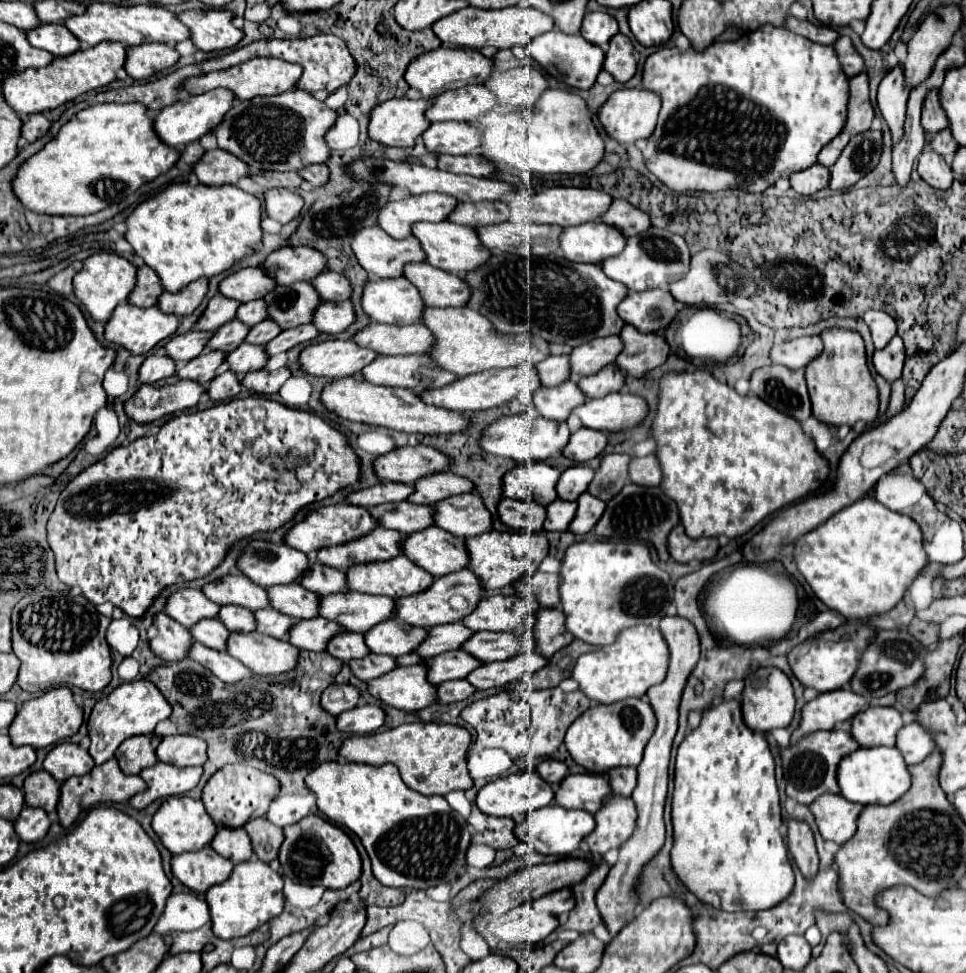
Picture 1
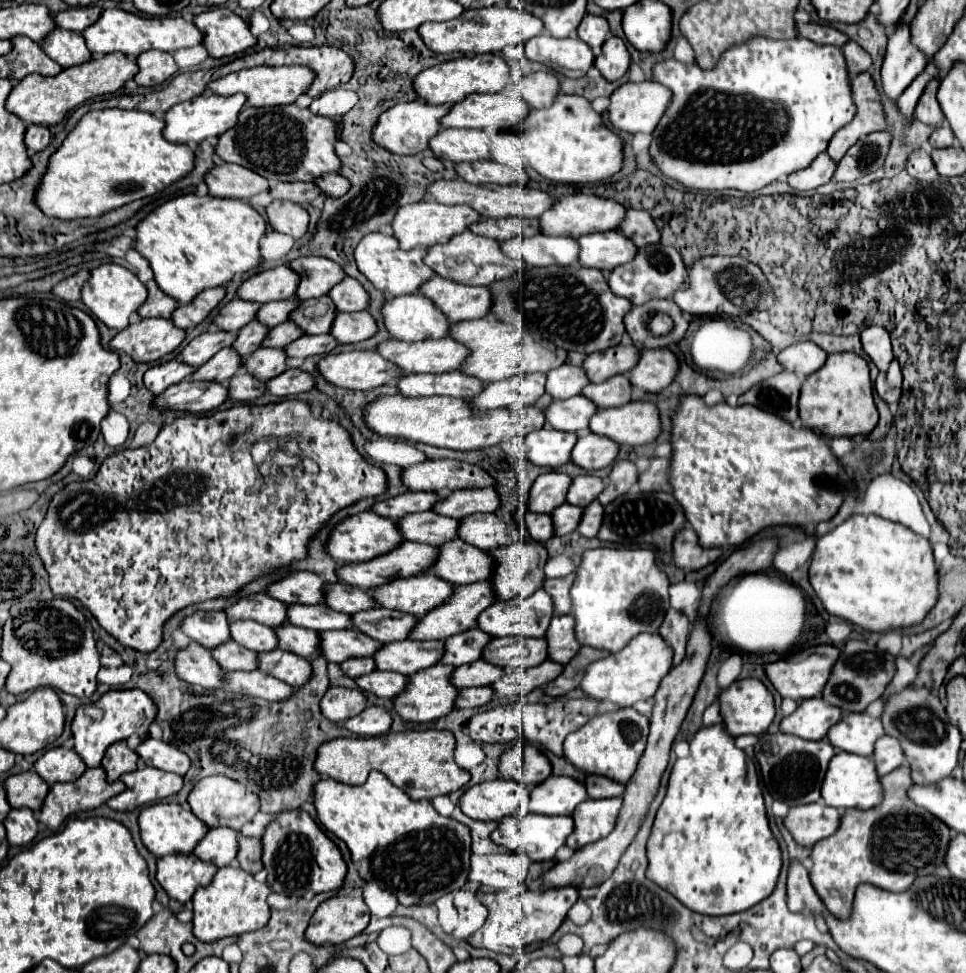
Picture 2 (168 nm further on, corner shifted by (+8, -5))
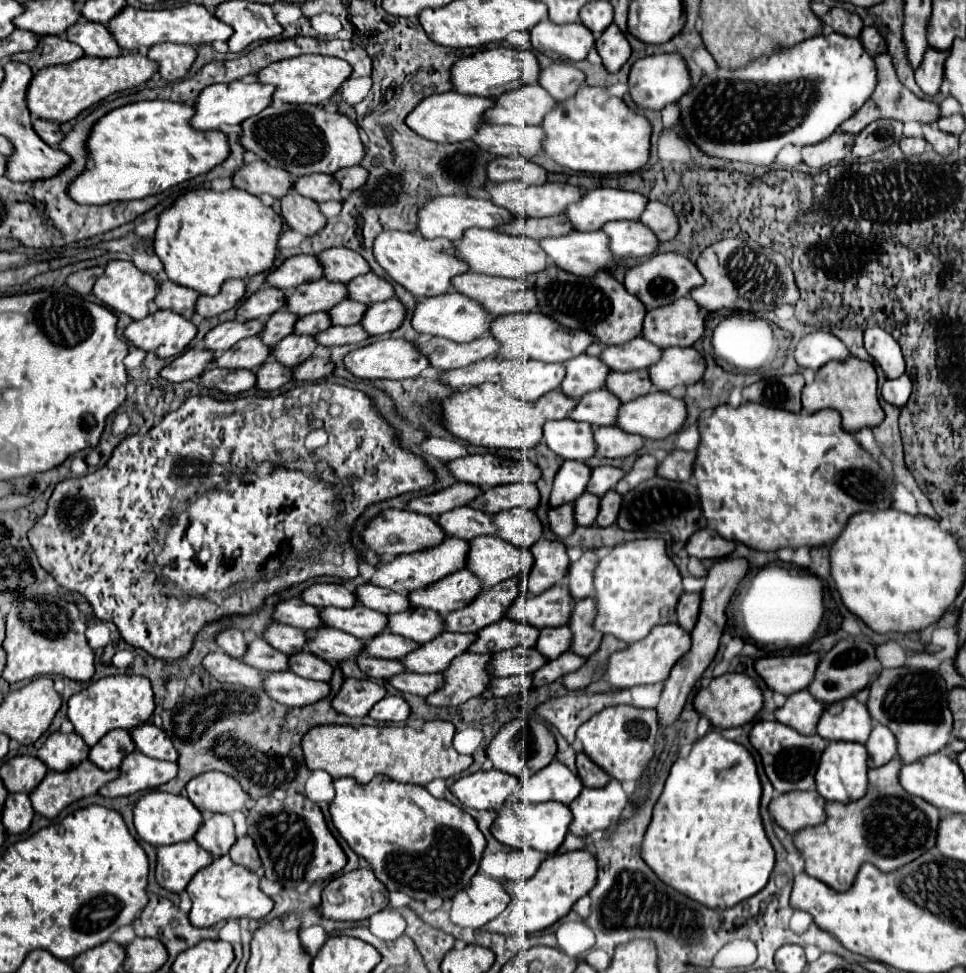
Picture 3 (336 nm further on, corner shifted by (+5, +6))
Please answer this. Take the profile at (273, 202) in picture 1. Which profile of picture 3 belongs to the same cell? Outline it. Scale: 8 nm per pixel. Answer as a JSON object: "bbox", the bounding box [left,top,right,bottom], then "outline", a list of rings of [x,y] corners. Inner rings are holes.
{"bbox":[281,192,327,236],"outline":[[[291,192],[291,196],[283,196],[281,216],[295,232],[303,236],[315,236],[327,224],[327,218],[321,214],[319,206],[297,192]]]}

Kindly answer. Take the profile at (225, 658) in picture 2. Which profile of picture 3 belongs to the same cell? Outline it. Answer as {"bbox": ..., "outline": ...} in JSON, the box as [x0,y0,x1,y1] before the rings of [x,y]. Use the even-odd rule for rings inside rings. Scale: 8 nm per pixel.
{"bbox":[243,638,289,672],"outline":[[[257,638],[249,644],[247,656],[243,656],[243,662],[255,666],[261,672],[283,672],[289,670],[289,658],[287,654],[275,650],[267,640]]]}

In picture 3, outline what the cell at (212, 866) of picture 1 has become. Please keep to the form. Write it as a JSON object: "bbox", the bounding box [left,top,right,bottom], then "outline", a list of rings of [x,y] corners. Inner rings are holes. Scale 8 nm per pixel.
{"bbox":[157,840,213,892],"outline":[[[195,840],[157,848],[157,882],[169,892],[183,892],[193,874],[209,866],[213,856]]]}

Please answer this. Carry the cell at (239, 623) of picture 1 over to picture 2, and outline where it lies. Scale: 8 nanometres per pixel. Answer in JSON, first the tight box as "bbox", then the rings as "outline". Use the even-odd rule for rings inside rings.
{"bbox":[230,621,276,651],"outline":[[[234,621],[230,623],[230,637],[250,651],[276,649],[276,635],[270,627],[256,621]]]}

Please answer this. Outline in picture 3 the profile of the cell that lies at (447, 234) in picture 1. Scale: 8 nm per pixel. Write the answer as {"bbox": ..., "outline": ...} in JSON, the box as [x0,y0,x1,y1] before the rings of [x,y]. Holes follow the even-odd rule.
{"bbox":[457,228,547,280],"outline":[[[483,228],[467,230],[463,240],[457,244],[457,252],[467,260],[467,264],[471,264],[471,270],[501,278],[525,280],[527,276],[547,268],[547,254],[543,252],[537,240],[523,236],[509,236],[497,230],[483,230]]]}

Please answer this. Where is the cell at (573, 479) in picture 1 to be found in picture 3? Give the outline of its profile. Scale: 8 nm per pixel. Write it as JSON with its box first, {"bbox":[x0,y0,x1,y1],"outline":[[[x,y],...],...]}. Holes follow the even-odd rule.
{"bbox":[587,466,625,496],"outline":[[[599,466],[593,470],[591,480],[587,484],[587,492],[595,494],[595,496],[603,496],[603,492],[615,488],[615,484],[625,476],[623,468],[615,468],[615,466]]]}

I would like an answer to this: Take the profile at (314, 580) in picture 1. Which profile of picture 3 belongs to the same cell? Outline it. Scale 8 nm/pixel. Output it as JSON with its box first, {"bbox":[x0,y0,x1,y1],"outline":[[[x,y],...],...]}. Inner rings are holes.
{"bbox":[357,584,411,614],"outline":[[[375,584],[359,586],[357,596],[359,596],[359,604],[371,610],[379,610],[383,614],[397,614],[397,612],[405,612],[411,608],[411,602],[407,596],[391,592],[387,588],[379,588]]]}

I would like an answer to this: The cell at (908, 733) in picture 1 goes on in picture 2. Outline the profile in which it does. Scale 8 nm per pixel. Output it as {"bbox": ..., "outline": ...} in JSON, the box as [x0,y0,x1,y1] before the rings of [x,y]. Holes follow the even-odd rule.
{"bbox":[872,735,906,775],"outline":[[[884,735],[876,741],[876,751],[872,757],[876,759],[876,767],[878,767],[880,775],[894,771],[896,767],[900,767],[906,761],[906,755],[904,755],[900,743],[888,735]]]}

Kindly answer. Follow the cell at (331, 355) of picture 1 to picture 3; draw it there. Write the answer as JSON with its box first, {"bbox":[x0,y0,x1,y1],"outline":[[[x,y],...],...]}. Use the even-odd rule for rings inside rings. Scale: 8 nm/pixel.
{"bbox":[345,338,429,380],"outline":[[[389,338],[353,350],[351,354],[345,356],[345,366],[353,376],[363,380],[379,380],[379,378],[403,380],[403,378],[417,378],[429,366],[429,360],[415,348],[413,342]]]}

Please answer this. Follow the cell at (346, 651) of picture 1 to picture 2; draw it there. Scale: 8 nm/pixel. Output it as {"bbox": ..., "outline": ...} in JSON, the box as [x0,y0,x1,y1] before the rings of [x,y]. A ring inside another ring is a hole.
{"bbox":[340,657,376,677],"outline":[[[352,657],[352,659],[346,659],[344,663],[340,663],[342,671],[348,675],[348,677],[360,677],[360,675],[366,675],[370,671],[376,669],[374,665],[374,659],[368,659],[368,657]]]}

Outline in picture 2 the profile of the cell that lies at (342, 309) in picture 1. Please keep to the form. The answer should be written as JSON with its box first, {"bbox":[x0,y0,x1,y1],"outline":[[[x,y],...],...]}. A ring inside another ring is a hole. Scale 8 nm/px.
{"bbox":[330,311,376,343],"outline":[[[338,311],[330,329],[330,335],[338,343],[356,343],[372,337],[376,333],[376,321],[368,311],[342,313]]]}

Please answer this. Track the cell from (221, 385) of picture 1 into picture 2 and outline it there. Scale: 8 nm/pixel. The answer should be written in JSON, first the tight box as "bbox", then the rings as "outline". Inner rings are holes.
{"bbox":[228,371,264,401],"outline":[[[240,371],[240,375],[234,375],[228,381],[228,399],[232,401],[254,401],[260,395],[264,395],[264,383],[246,371]]]}

